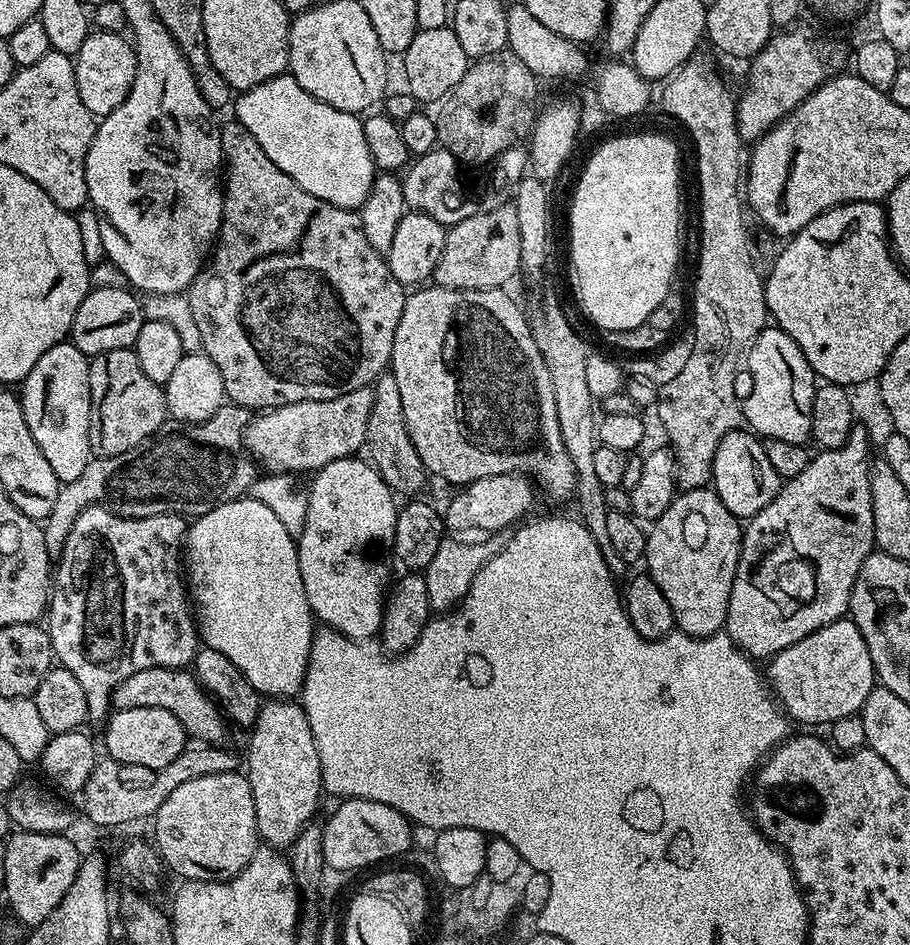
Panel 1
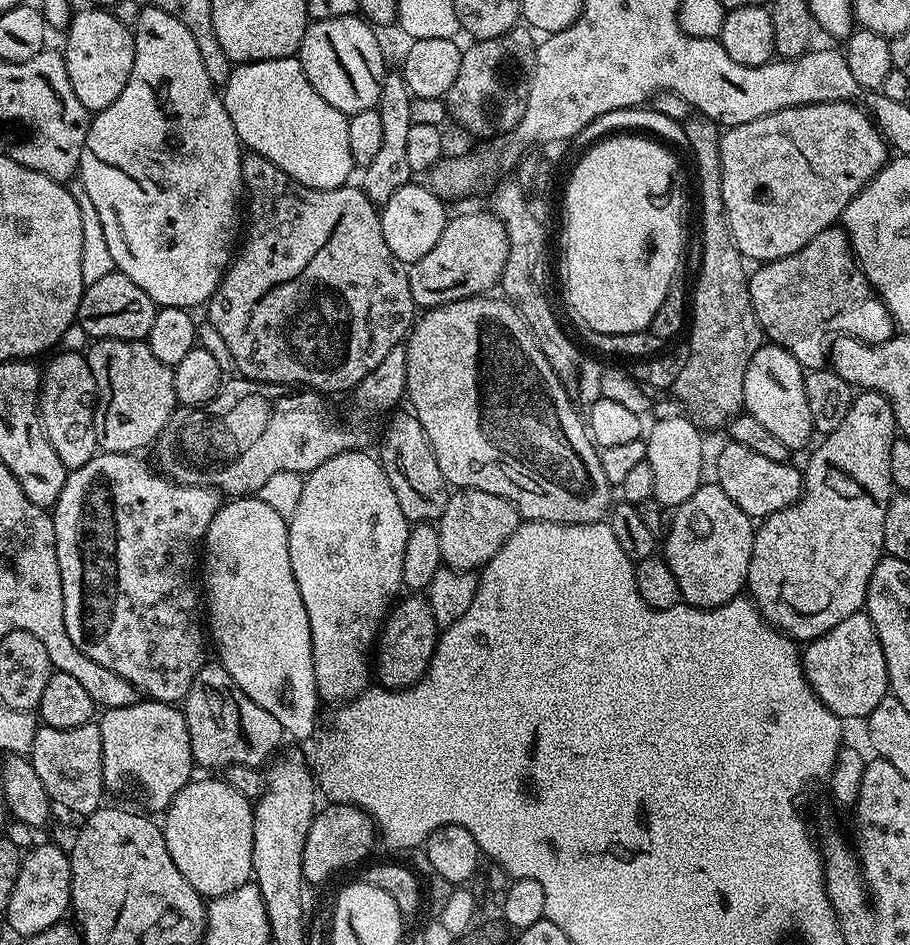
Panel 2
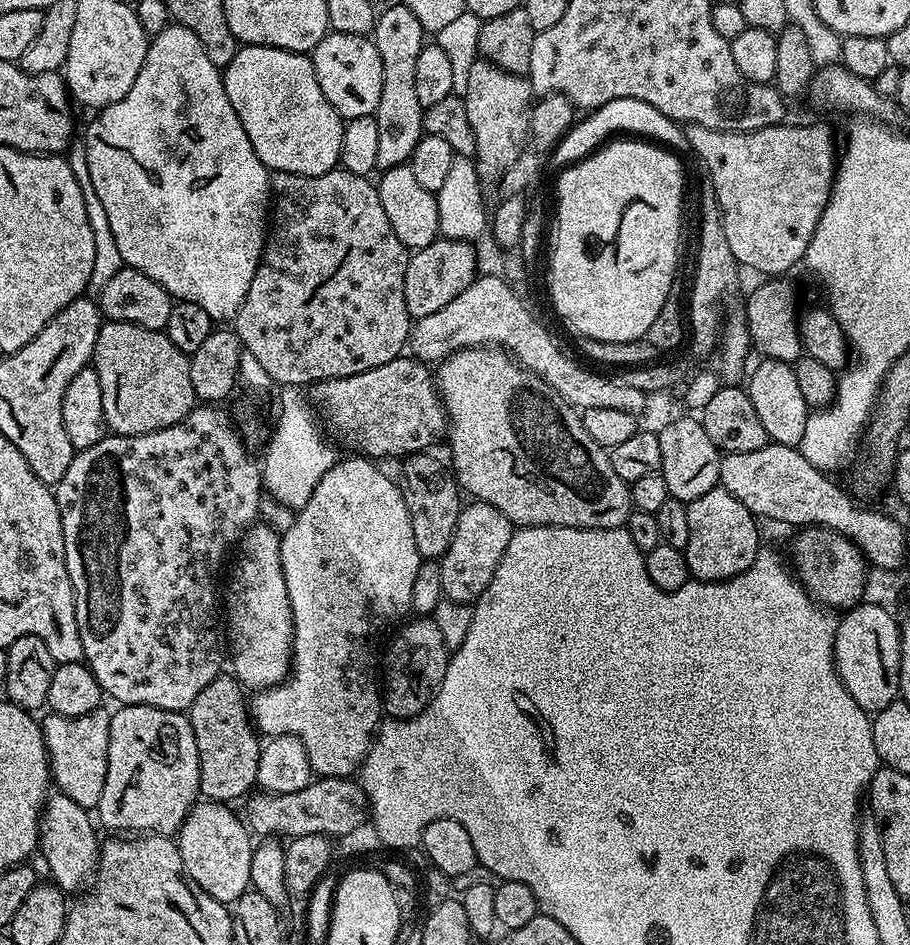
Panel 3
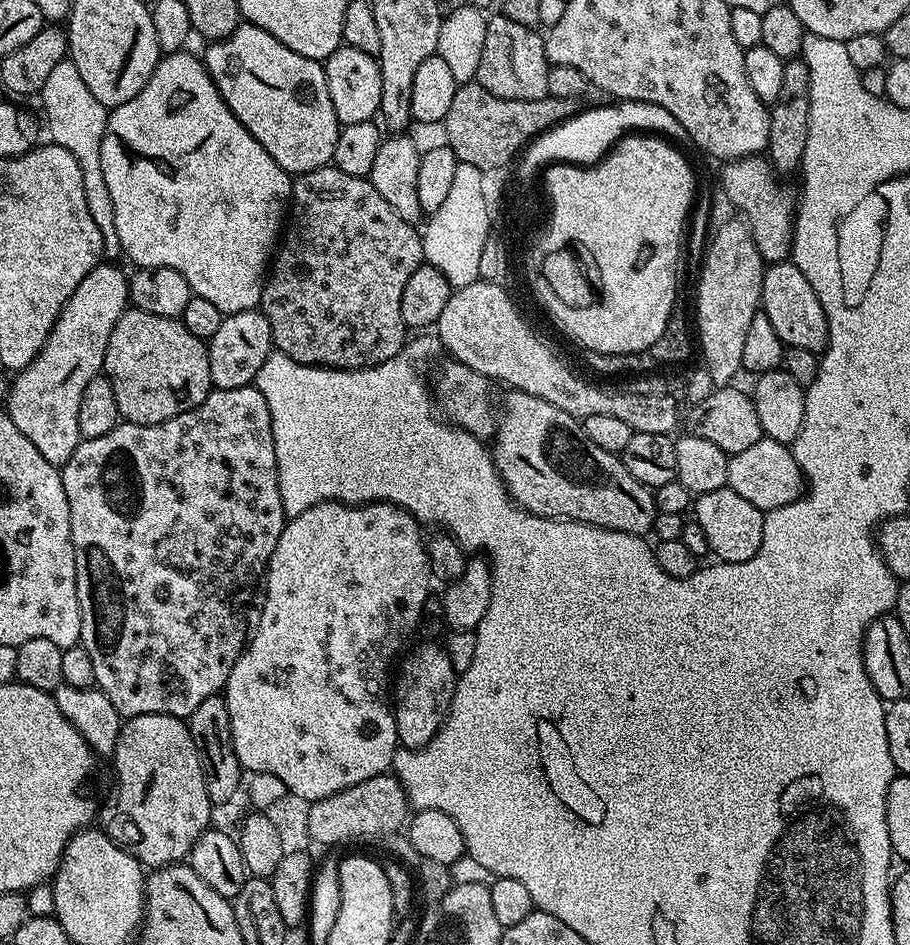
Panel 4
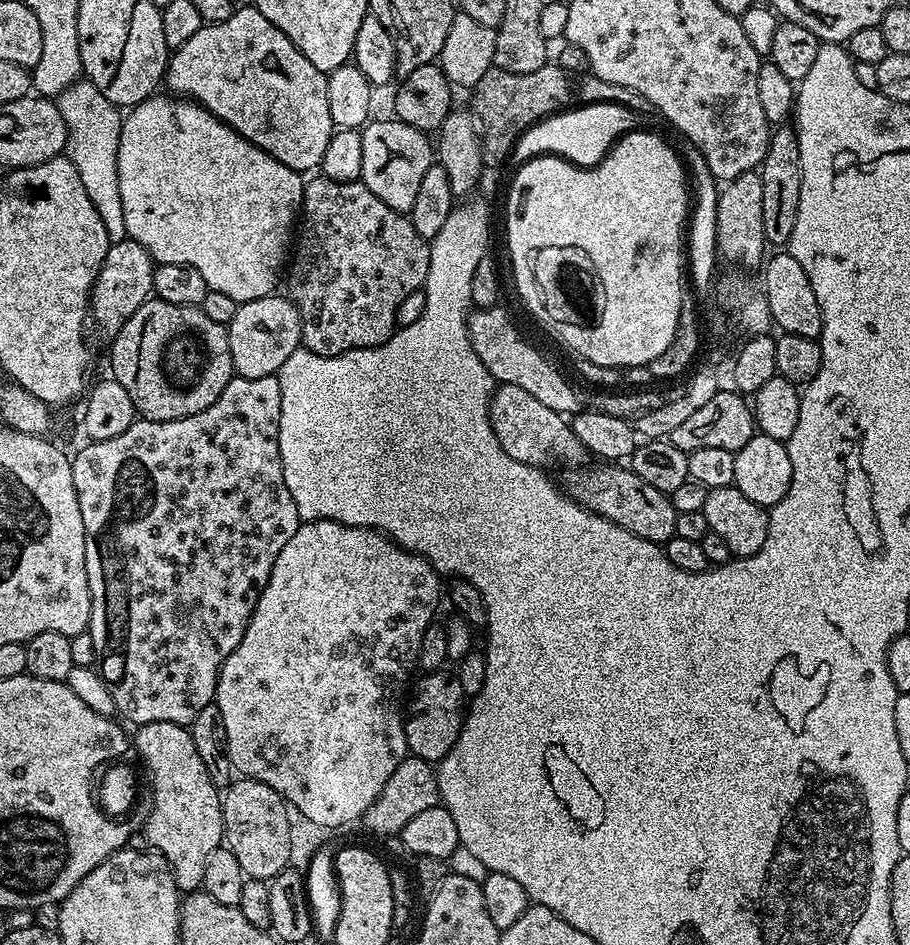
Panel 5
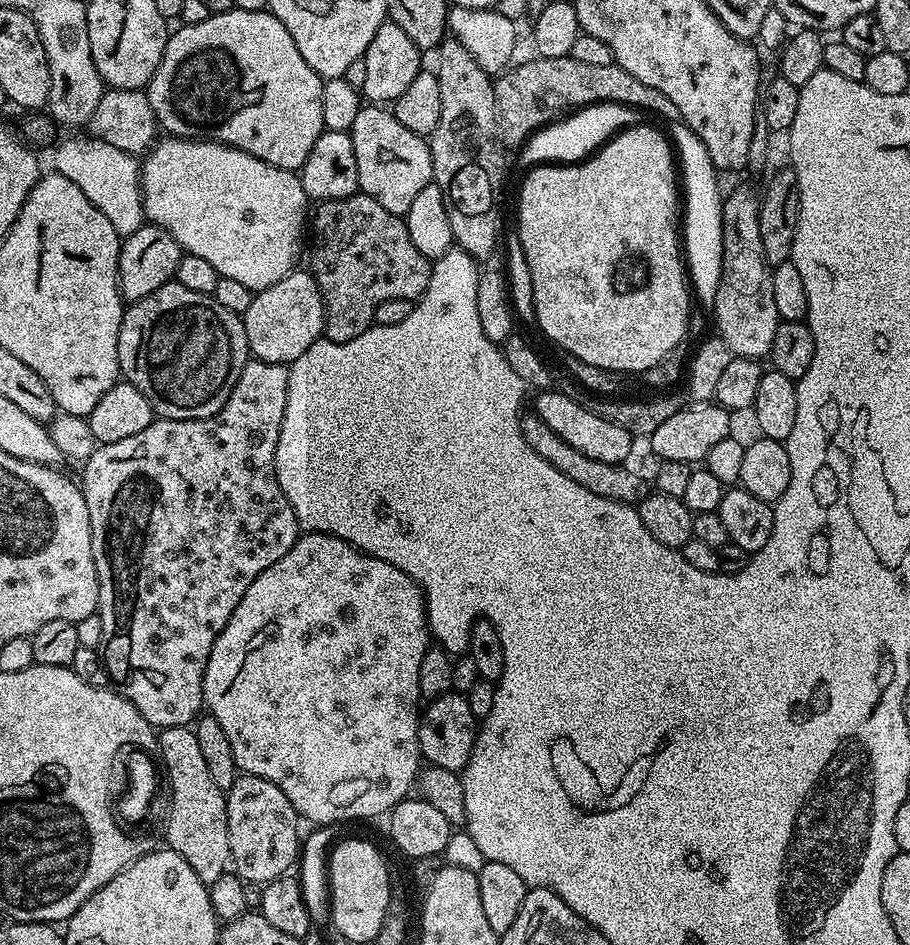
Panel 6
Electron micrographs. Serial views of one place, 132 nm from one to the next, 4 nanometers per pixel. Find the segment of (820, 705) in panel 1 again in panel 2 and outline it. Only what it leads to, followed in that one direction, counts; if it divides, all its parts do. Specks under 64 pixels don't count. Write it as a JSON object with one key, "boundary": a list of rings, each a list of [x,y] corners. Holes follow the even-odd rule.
{"boundary":[[[861,610],[850,614],[850,618],[842,618],[838,626],[811,641],[803,649],[802,663],[814,694],[841,721],[863,721],[874,706],[889,695],[886,654],[882,654],[882,642],[878,642],[874,622],[870,622],[867,611]]]}

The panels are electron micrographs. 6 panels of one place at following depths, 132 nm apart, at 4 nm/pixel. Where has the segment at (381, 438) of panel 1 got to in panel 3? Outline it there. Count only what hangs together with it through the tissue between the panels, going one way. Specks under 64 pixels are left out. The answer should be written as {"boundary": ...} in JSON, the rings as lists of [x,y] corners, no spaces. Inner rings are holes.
{"boundary":[[[432,454],[409,455],[403,461],[403,464],[405,481],[403,480],[402,491],[406,502],[406,510],[410,514],[410,526],[414,530],[414,542],[418,542],[418,554],[421,561],[439,561],[440,557],[445,556],[448,552],[450,542],[454,538],[454,528],[458,526],[458,514],[462,507],[462,499],[460,500],[462,489],[456,483],[453,473],[446,467],[445,461],[443,464],[442,461],[435,460]]]}

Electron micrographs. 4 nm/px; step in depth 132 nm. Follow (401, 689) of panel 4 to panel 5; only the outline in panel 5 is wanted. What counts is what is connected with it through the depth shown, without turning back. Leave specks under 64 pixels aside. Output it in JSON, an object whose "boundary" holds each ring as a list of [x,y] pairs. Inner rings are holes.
{"boundary":[[[448,670],[421,675],[416,684],[416,693],[411,693],[406,704],[404,733],[411,755],[429,762],[439,762],[458,742],[458,734],[464,725],[466,697],[458,677]]]}

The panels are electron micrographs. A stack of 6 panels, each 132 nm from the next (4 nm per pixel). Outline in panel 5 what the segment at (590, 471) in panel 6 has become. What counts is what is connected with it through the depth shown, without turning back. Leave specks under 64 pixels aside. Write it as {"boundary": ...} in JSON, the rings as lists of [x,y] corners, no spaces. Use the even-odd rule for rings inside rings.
{"boundary":[[[500,384],[492,393],[488,417],[502,450],[506,450],[506,454],[510,454],[514,462],[543,469],[565,464],[565,469],[568,470],[582,468],[589,463],[590,454],[586,446],[578,442],[578,434],[574,434],[571,423],[561,413],[550,410],[550,406],[538,402],[534,394],[522,390],[522,386]]]}

